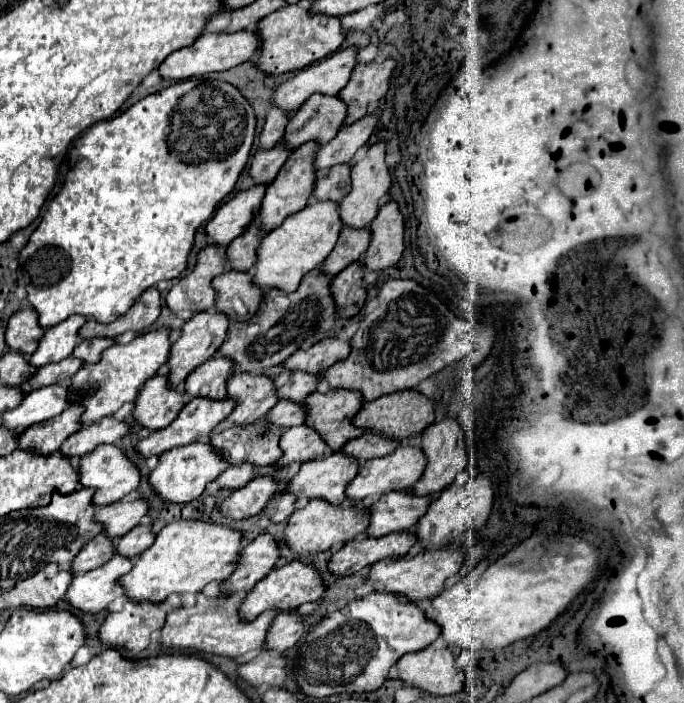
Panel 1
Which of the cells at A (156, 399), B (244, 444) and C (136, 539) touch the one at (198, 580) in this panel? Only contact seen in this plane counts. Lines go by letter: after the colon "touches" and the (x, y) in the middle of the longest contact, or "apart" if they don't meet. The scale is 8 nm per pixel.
A: apart
B: apart
C: touches (145, 548)

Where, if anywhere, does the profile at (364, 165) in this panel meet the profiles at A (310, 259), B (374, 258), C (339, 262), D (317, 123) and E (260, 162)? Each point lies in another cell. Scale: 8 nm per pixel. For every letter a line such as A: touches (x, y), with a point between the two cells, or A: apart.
A: touches (339, 217)
B: touches (373, 218)
C: touches (354, 228)
D: apart
E: apart

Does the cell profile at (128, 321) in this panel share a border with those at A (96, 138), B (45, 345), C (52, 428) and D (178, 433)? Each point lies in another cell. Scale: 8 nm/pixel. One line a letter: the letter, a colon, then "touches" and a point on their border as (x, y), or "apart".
A: touches (122, 313)
B: touches (78, 329)
C: apart
D: apart

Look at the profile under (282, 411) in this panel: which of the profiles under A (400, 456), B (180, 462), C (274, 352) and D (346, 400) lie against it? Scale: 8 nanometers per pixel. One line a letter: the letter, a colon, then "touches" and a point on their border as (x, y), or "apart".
A: apart
B: apart
C: apart
D: touches (302, 412)

